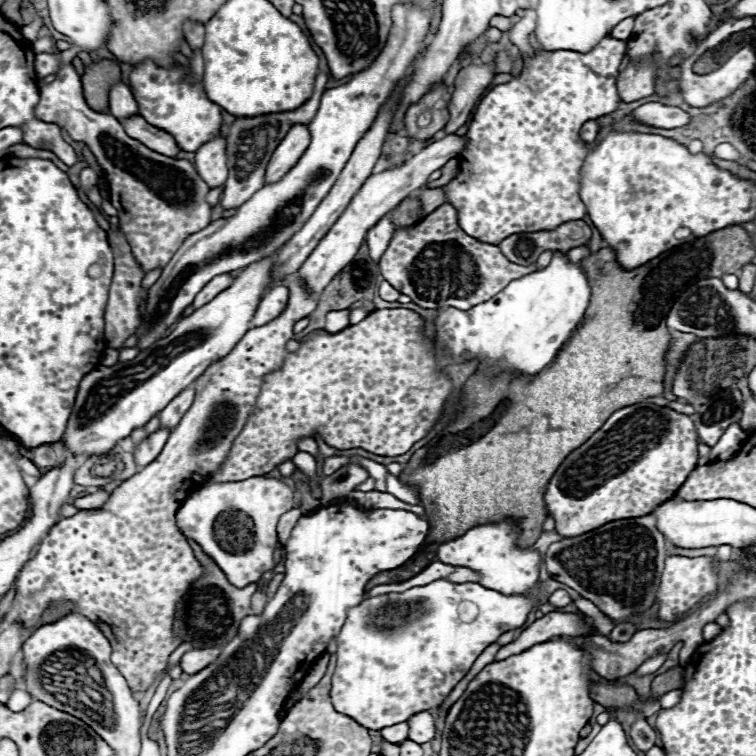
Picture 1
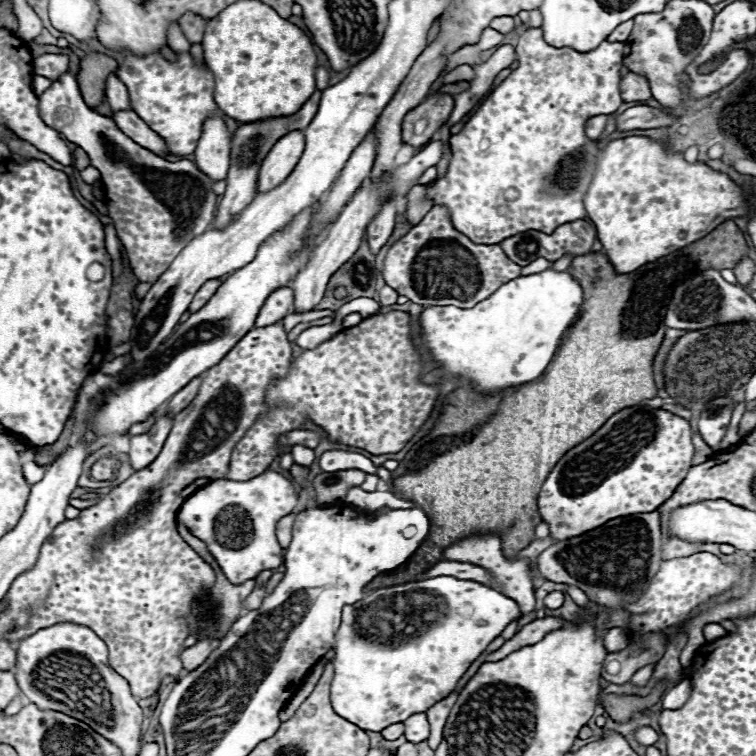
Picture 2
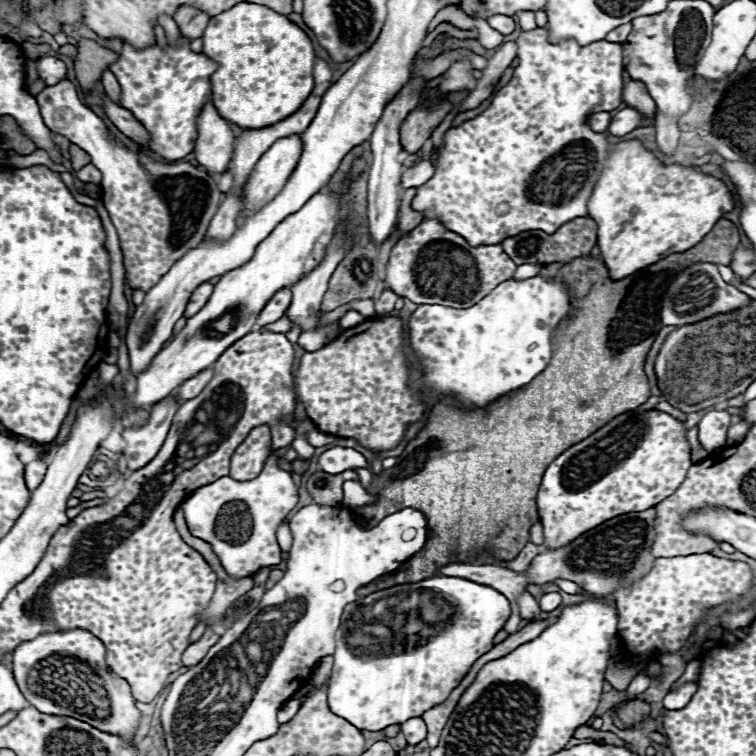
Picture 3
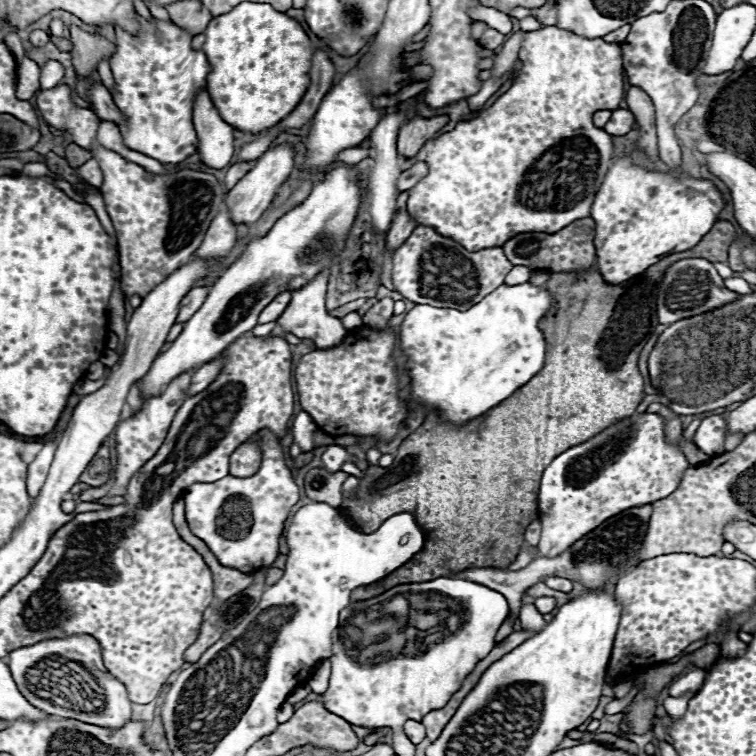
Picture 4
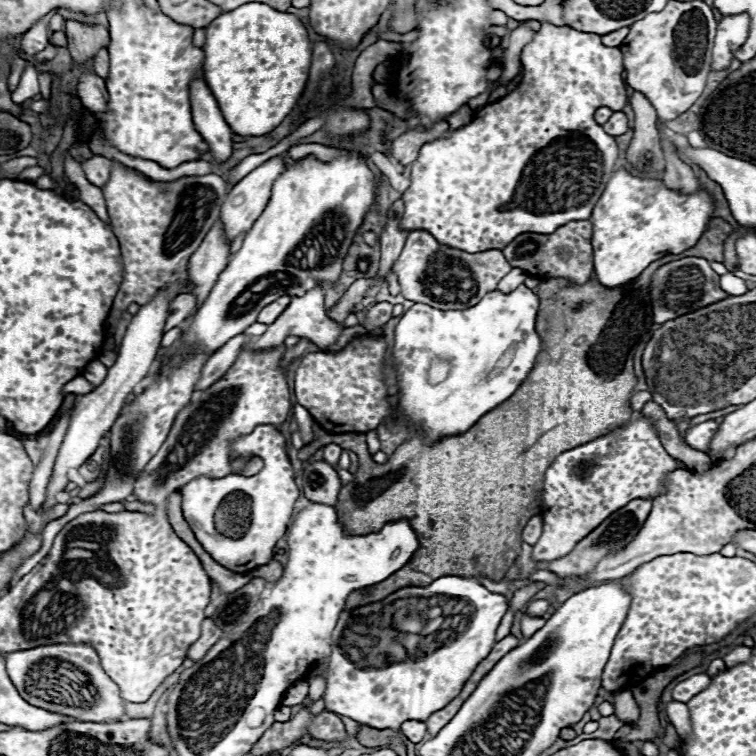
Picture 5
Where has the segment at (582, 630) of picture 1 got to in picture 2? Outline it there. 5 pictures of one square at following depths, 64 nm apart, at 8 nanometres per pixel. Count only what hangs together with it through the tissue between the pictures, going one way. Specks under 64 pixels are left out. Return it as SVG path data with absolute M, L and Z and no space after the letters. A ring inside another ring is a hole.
M546 616L546 618L540 618L540 620L534 620L530 624L526 624L520 632L516 632L510 640L506 640L498 650L490 652L486 656L486 660L500 660L500 658L506 658L508 654L512 654L512 650L518 650L522 646L530 646L530 644L536 644L540 642L548 632L560 628L564 624L562 618L554 618L554 616Z

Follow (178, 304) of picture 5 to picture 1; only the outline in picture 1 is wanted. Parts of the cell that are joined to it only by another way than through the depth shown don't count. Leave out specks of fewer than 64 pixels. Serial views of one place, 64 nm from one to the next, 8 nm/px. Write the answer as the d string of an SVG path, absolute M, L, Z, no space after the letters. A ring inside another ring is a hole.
M220 274L220 276L212 278L212 280L210 280L210 282L196 294L192 306L194 306L194 308L200 308L200 306L208 304L218 292L226 290L230 284L232 284L232 276L230 276L230 274Z

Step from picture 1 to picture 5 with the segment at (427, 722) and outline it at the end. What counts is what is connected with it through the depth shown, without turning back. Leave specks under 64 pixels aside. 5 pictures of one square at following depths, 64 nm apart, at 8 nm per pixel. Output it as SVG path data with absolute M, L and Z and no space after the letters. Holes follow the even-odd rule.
M408 720L408 722L404 722L400 726L400 730L410 742L420 742L424 738L424 734L426 734L426 726L420 720Z

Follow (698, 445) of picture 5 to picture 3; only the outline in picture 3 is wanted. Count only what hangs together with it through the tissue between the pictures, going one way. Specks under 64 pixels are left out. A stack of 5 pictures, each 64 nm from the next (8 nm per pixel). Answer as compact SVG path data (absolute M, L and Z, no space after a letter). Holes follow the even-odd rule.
M710 410L698 422L698 440L708 452L716 452L724 446L724 428L730 426L730 414L726 410Z

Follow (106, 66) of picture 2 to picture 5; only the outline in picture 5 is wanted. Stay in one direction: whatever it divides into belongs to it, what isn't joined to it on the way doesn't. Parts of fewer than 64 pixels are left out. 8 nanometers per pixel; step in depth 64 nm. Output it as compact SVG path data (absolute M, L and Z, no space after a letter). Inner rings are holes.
M66 20L68 50L74 62L86 62L94 58L102 46L108 46L108 30L102 24L84 24L76 20Z

